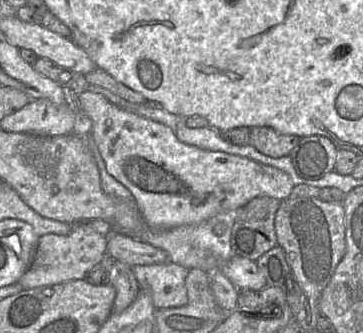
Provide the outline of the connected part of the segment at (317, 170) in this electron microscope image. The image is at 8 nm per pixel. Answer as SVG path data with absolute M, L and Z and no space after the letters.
M324 136L302 137L289 154L298 176L319 179L334 170L337 148Z

